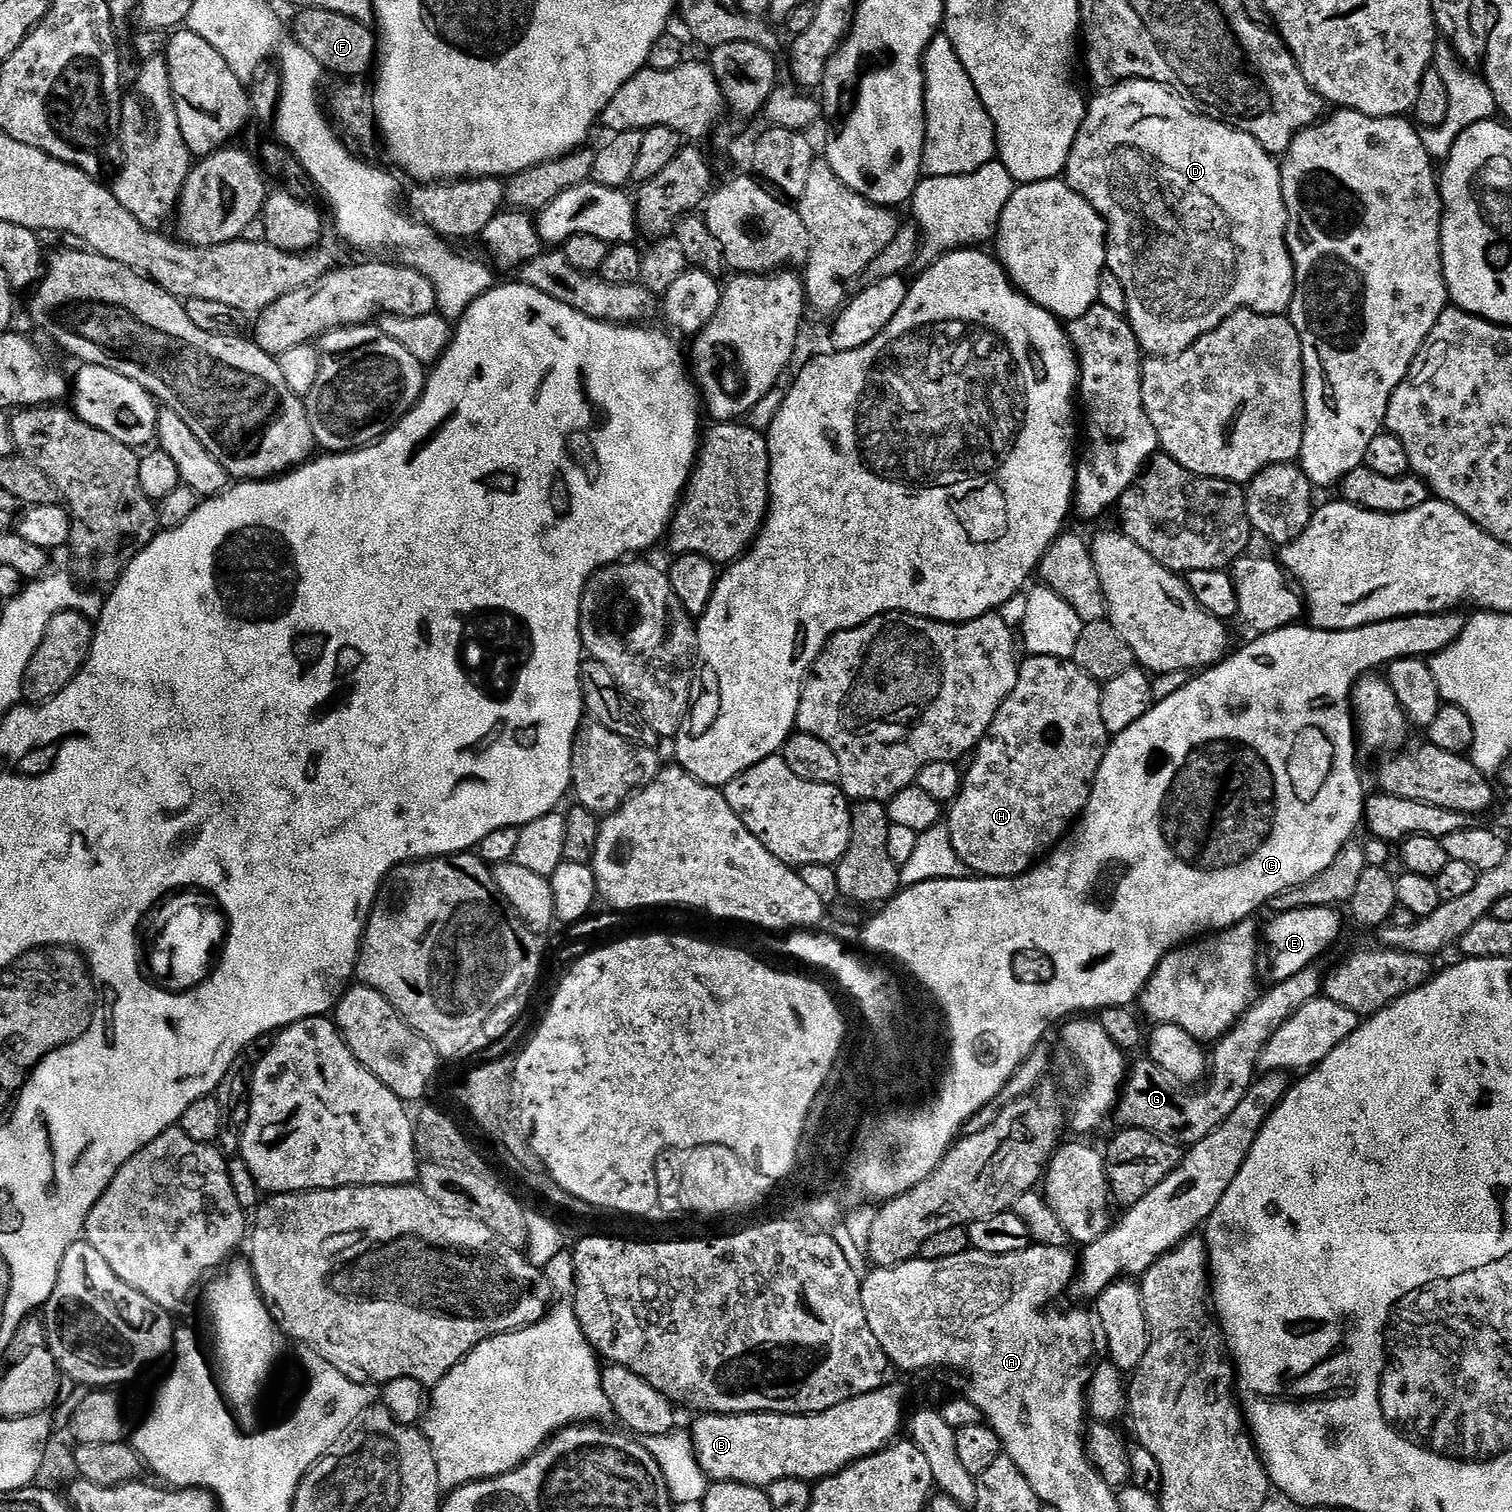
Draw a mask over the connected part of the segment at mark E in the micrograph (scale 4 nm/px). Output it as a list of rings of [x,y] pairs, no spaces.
[[[1314,906],[1313,908],[1299,908],[1289,912],[1279,913],[1268,925],[1262,928],[1262,944],[1266,949],[1266,968],[1272,975],[1273,981],[1294,978],[1294,974],[1302,974],[1302,970],[1313,967],[1316,959],[1324,955],[1332,943],[1340,936],[1344,928],[1345,917],[1340,917],[1339,907],[1327,908]]]

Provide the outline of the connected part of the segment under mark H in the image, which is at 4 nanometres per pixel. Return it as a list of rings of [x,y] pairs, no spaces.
[[[1028,656],[1025,661],[1020,664],[1018,682],[1014,686],[1010,698],[1006,698],[1006,702],[1002,702],[990,730],[976,745],[974,755],[971,757],[971,760],[973,759],[972,765],[969,766],[968,772],[966,768],[960,781],[960,792],[956,795],[956,799],[951,801],[946,812],[946,827],[950,834],[950,842],[954,846],[954,854],[958,854],[958,858],[966,865],[969,873],[980,878],[986,876],[993,876],[994,878],[1021,876],[1024,872],[1029,871],[1037,861],[1047,856],[1068,835],[1074,821],[1083,813],[1084,807],[1088,804],[1088,799],[1092,793],[1092,784],[1096,780],[1098,770],[1102,766],[1102,758],[1110,743],[1106,726],[1102,726],[1101,685],[1097,681],[1091,680],[1071,660],[1059,660],[1049,656]]]

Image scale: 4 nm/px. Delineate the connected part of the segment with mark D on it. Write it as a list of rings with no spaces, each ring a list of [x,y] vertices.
[[[1122,80],[1118,84],[1113,84],[1101,96],[1091,97],[1090,103],[1087,105],[1084,121],[1082,126],[1076,132],[1074,138],[1074,146],[1068,155],[1068,164],[1064,168],[1063,175],[1066,182],[1078,194],[1082,194],[1086,198],[1086,202],[1090,202],[1090,206],[1094,206],[1094,210],[1098,210],[1098,214],[1104,220],[1104,227],[1108,237],[1108,262],[1107,271],[1114,274],[1114,278],[1118,278],[1118,282],[1122,282],[1122,290],[1126,292],[1126,306],[1128,307],[1126,319],[1129,326],[1134,330],[1136,340],[1140,343],[1141,353],[1147,354],[1149,357],[1167,356],[1169,358],[1182,354],[1191,344],[1198,342],[1198,338],[1202,338],[1210,330],[1214,330],[1221,324],[1230,314],[1234,314],[1243,308],[1249,308],[1252,312],[1258,314],[1266,314],[1267,316],[1282,316],[1287,313],[1292,295],[1294,294],[1294,286],[1296,285],[1296,275],[1292,266],[1292,259],[1288,254],[1288,244],[1284,241],[1284,231],[1288,227],[1288,215],[1286,214],[1286,206],[1282,198],[1282,184],[1280,182],[1280,165],[1277,157],[1271,156],[1266,150],[1262,150],[1262,146],[1258,146],[1258,142],[1254,138],[1250,138],[1250,134],[1239,132],[1237,128],[1232,128],[1229,124],[1224,124],[1220,120],[1211,120],[1209,116],[1201,116],[1199,112],[1187,107],[1183,100],[1172,91],[1171,88],[1159,84],[1158,82],[1150,82],[1149,80]]]

